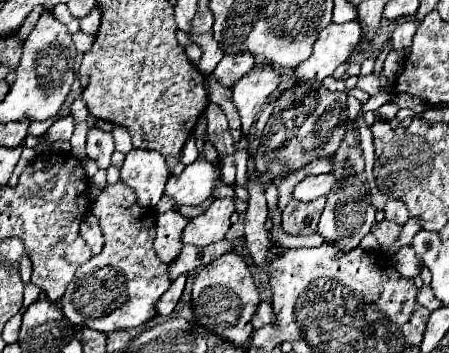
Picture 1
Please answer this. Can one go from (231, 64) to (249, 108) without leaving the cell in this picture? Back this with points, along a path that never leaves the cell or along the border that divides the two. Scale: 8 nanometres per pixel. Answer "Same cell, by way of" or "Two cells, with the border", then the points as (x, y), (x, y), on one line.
Two cells, with the border (231, 88), (236, 84), (236, 81), (239, 81), (242, 77), (247, 76), (247, 74), (251, 72), (251, 68), (257, 62)

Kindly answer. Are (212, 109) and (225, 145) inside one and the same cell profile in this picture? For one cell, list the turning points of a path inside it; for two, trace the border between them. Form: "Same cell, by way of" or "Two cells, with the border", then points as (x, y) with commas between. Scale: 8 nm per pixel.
Same cell, by way of (219, 129)

